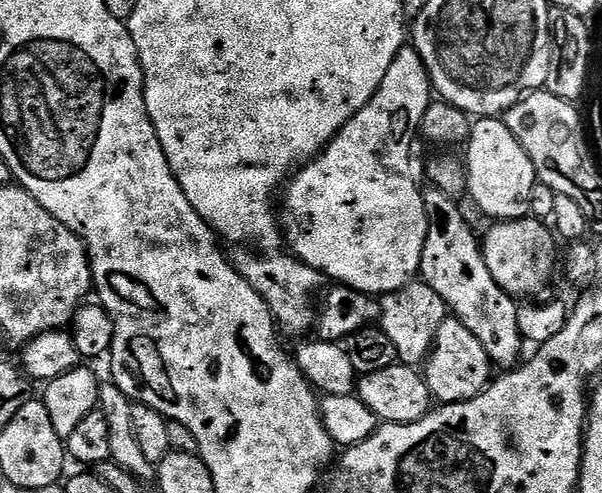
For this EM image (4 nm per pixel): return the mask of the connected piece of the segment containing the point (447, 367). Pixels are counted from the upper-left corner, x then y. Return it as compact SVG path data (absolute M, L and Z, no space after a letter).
M446 318L439 326L433 339L433 349L429 352L429 359L423 365L423 375L429 387L430 397L438 405L458 404L475 398L491 383L491 361L487 350L483 350L479 338L463 326L456 318Z

